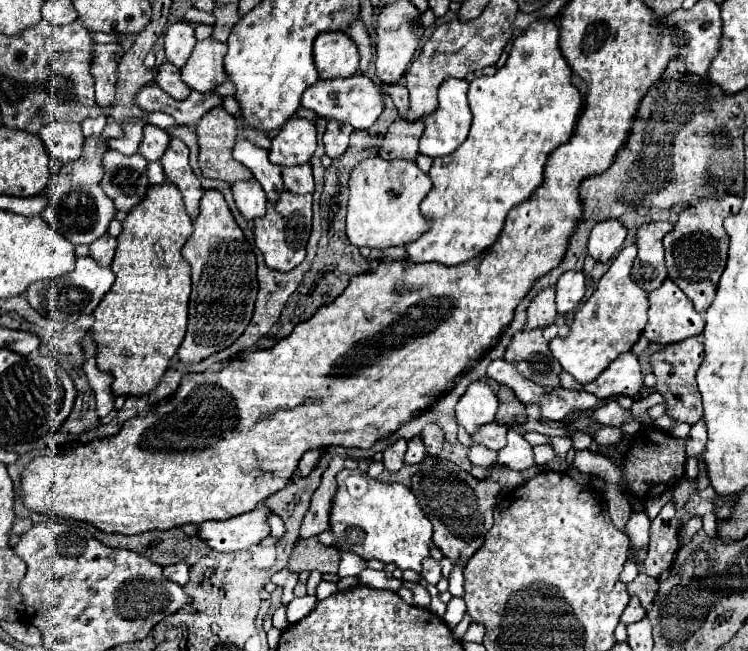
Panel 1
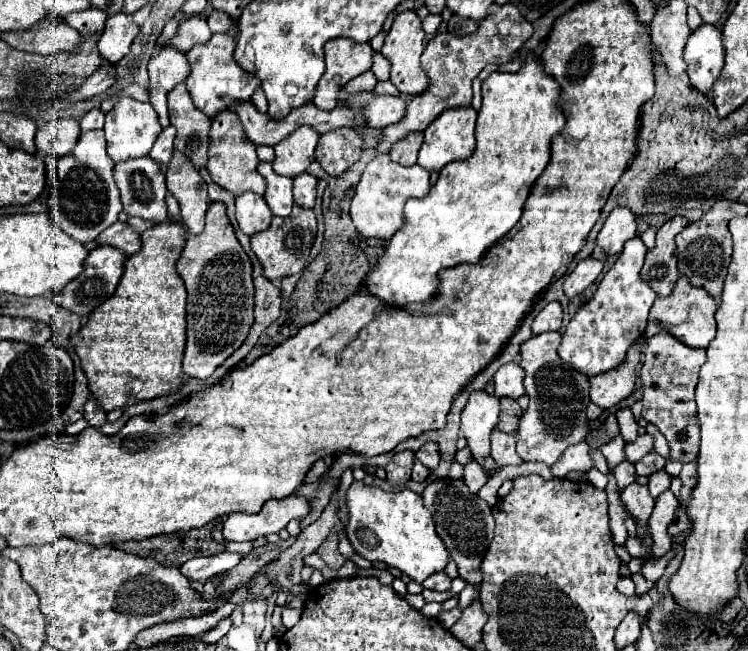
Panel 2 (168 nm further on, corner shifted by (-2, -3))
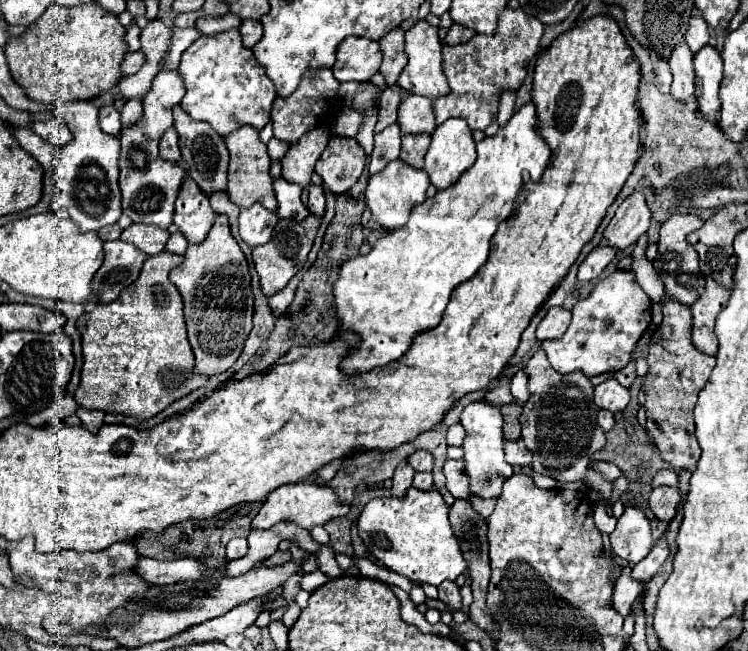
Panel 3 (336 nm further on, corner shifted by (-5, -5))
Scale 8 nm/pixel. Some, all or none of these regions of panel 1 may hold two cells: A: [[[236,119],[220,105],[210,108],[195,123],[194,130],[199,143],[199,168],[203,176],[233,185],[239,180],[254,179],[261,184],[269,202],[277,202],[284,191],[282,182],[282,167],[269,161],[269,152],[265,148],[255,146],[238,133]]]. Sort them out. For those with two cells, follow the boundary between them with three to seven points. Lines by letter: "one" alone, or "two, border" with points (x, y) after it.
A: two, border (239, 135), (232, 145), (231, 154), (246, 167), (253, 178)

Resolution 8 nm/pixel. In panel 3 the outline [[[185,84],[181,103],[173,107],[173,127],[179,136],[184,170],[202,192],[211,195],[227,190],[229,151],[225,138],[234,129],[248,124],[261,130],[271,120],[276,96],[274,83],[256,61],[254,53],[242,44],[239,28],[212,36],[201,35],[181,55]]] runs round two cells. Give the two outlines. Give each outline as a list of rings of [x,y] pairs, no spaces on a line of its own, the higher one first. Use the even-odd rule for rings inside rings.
[[[239,28],[222,31],[212,36],[201,35],[181,55],[180,64],[185,84],[185,94],[180,107],[195,121],[210,124],[219,136],[227,137],[234,129],[248,124],[261,130],[271,120],[271,109],[276,96],[274,83],[268,78],[266,70],[256,61],[254,53],[242,44]]]
[[[180,105],[173,107],[173,127],[176,128],[179,136],[179,148],[181,159],[184,162],[184,170],[190,178],[198,184],[202,192],[211,195],[217,191],[227,190],[227,169],[229,163],[229,151],[225,145],[225,137],[219,136],[211,128],[210,124],[202,121],[195,121],[188,113],[184,112]]]

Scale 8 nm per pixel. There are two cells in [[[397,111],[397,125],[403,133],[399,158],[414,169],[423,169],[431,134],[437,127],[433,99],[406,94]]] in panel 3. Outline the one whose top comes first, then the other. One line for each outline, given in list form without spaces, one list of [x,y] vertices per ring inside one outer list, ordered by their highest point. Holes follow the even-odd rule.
[[[406,94],[398,105],[398,120],[403,134],[432,134],[436,129],[433,99]]]
[[[403,134],[399,158],[414,169],[423,169],[431,143],[431,134]]]

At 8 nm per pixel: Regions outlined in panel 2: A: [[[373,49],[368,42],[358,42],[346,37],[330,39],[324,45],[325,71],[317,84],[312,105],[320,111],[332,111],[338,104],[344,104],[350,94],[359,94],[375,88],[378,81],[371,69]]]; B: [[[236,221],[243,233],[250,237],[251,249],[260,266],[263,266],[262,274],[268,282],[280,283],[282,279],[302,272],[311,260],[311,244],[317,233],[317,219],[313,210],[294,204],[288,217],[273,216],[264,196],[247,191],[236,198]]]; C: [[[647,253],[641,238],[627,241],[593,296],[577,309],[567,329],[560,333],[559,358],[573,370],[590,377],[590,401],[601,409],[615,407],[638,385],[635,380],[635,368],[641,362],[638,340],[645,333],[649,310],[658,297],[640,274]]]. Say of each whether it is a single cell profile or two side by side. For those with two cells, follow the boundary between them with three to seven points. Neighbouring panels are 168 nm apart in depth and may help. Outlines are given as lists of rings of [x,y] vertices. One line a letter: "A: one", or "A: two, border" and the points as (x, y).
A: two, border (370, 70), (358, 74), (338, 91), (336, 95), (338, 103)
B: two, border (273, 216), (266, 229), (250, 237)
C: two, border (637, 342), (625, 353), (623, 362), (590, 378)

